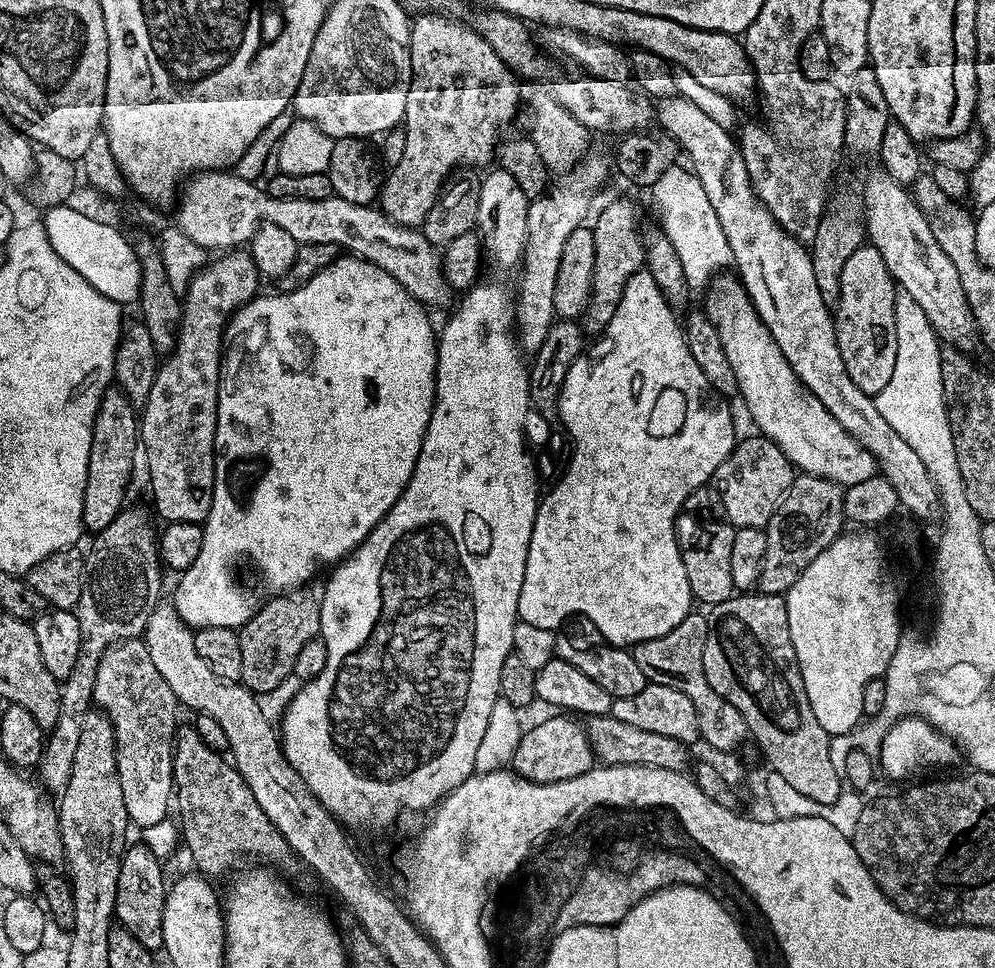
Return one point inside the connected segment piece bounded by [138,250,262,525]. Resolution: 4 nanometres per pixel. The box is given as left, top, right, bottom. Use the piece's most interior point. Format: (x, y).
(177, 426)

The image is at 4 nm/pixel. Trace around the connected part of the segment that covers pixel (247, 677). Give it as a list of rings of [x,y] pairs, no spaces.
[[[288,590],[276,594],[273,600],[253,611],[251,618],[239,629],[242,646],[242,674],[244,687],[257,694],[272,692],[287,676],[294,673],[294,661],[306,642],[320,636],[320,601],[308,590]]]

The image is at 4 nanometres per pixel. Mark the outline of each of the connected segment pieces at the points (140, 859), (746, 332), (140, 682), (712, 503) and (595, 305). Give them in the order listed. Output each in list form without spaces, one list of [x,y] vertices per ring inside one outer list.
[[[137,842],[134,846],[129,845],[119,866],[118,890],[115,894],[115,919],[153,952],[159,951],[164,944],[162,915],[168,897],[168,878],[165,878],[161,864],[161,859],[147,844]]]
[[[721,274],[713,278],[703,293],[704,305],[702,311],[708,316],[710,322],[714,324],[718,335],[722,340],[722,347],[726,350],[726,355],[734,368],[734,375],[737,379],[739,388],[739,399],[744,400],[751,416],[751,423],[758,427],[759,435],[768,437],[775,442],[786,454],[786,458],[792,463],[793,469],[809,476],[826,478],[833,480],[835,484],[844,488],[854,486],[858,482],[866,482],[866,478],[874,478],[878,475],[876,459],[870,450],[866,450],[841,426],[838,418],[830,414],[801,384],[800,379],[794,374],[790,362],[778,350],[778,342],[766,330],[759,313],[756,312],[755,306],[752,305],[747,290],[737,279],[735,275]]]
[[[136,637],[122,640],[108,648],[98,666],[92,697],[93,703],[107,713],[115,728],[116,769],[129,821],[142,830],[162,822],[169,817],[168,810],[171,810],[174,798],[173,758],[175,732],[178,727],[176,716],[178,710],[180,711],[180,703],[174,690],[166,683],[166,678],[162,677],[162,673],[155,667],[143,639]]]
[[[705,486],[688,495],[676,517],[676,541],[682,566],[686,566],[686,582],[690,582],[693,597],[705,606],[726,602],[736,592],[734,578],[730,578],[730,553],[736,529],[718,515],[719,508],[720,497],[711,487]]]
[[[612,200],[597,214],[596,224],[591,225],[594,234],[594,282],[592,297],[582,317],[585,333],[603,333],[610,318],[614,318],[614,310],[618,310],[618,302],[622,302],[626,282],[645,267],[646,240],[640,237],[640,228],[636,225],[639,220],[640,216],[630,201]]]

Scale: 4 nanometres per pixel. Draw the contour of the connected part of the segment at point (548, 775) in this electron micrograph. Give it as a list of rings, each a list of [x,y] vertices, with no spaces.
[[[568,714],[552,715],[556,716],[534,725],[533,728],[531,725],[525,731],[510,765],[511,771],[516,775],[536,784],[566,782],[566,778],[578,778],[597,763],[596,753],[592,751],[592,744],[584,731],[583,723]]]

